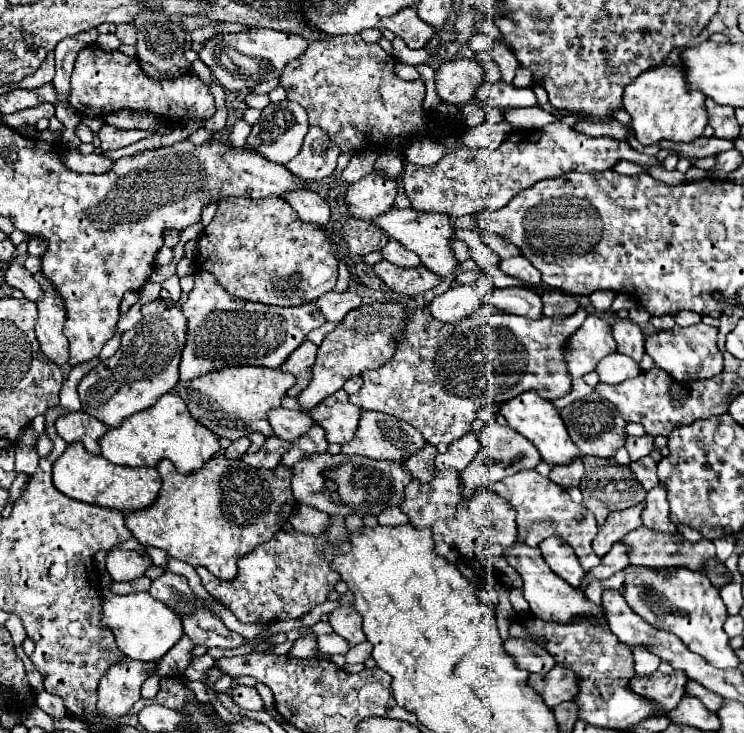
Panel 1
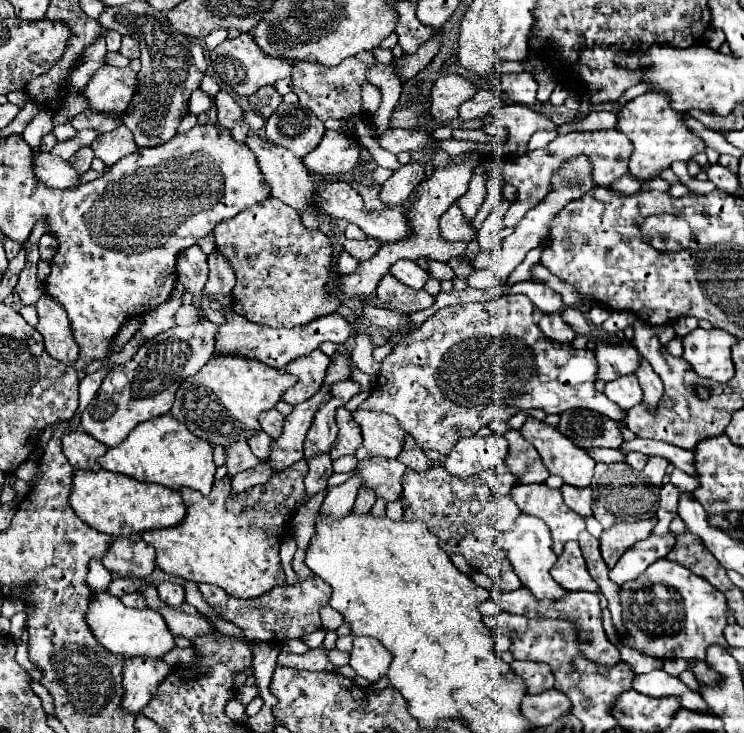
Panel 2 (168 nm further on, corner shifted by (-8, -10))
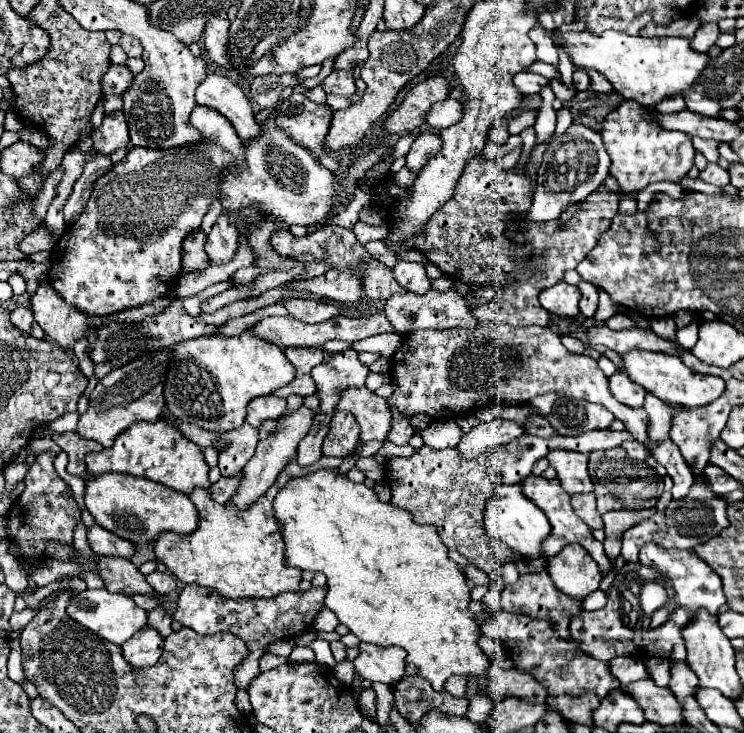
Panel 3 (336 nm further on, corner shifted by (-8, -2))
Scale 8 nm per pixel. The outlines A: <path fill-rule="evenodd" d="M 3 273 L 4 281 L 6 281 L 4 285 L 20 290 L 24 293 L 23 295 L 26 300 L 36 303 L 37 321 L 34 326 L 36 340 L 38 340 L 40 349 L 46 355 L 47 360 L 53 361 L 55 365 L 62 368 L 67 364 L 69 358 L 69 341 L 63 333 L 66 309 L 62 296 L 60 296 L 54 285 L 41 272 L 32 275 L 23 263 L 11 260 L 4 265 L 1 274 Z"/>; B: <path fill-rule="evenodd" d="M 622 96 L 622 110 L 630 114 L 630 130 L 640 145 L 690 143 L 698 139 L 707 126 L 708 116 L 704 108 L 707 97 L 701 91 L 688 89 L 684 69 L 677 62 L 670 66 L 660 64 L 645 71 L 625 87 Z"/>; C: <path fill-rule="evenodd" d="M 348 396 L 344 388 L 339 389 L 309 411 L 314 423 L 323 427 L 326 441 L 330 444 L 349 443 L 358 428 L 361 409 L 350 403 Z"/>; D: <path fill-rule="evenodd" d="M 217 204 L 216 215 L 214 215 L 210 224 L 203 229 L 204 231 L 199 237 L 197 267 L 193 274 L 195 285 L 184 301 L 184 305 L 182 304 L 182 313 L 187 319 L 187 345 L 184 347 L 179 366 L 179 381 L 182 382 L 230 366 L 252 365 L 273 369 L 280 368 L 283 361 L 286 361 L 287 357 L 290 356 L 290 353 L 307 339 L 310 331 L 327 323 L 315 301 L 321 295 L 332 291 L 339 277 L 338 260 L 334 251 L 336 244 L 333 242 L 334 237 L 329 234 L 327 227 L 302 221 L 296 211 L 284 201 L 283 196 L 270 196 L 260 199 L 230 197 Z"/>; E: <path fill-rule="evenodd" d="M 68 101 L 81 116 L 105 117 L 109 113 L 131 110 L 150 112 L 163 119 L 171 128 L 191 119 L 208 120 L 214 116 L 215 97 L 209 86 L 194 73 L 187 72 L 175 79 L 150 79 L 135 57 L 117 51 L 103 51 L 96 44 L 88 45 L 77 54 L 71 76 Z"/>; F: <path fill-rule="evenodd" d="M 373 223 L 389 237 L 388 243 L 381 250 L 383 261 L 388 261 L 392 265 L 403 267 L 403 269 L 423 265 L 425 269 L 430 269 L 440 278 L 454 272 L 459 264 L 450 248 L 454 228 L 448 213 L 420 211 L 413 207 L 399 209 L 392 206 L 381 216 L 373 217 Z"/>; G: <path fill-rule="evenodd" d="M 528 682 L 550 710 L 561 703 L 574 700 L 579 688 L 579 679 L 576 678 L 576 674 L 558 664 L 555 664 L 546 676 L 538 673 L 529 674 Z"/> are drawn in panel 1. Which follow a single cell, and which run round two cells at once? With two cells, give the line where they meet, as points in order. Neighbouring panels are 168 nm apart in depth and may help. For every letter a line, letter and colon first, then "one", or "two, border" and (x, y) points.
A: two, border (33, 275), (33, 279), (42, 292), (40, 298), (34, 301)
B: one
C: one
D: two, border (197, 266), (211, 272), (231, 296), (278, 306), (293, 306), (314, 302)
E: one
F: two, border (389, 239), (397, 240), (413, 252), (421, 264)
G: one

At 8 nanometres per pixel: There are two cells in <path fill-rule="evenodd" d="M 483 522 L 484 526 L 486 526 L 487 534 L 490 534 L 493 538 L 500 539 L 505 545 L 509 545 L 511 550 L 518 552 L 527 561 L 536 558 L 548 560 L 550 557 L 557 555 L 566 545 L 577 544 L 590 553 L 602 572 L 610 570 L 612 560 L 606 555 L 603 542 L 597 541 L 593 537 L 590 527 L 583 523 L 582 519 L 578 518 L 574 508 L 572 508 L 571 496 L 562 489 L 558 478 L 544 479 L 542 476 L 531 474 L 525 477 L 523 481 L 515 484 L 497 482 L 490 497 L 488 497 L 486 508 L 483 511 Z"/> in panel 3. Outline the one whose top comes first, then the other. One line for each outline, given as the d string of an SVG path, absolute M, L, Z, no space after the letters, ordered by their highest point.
M531 474L521 481L521 487L524 494L528 496L528 499L544 511L551 526L550 534L541 546L543 559L548 560L550 557L554 557L566 545L577 544L590 553L592 559L598 564L602 572L610 570L610 562L612 560L606 555L603 542L597 541L593 537L590 527L586 523L583 523L582 519L578 518L578 515L574 512L574 508L572 508L571 496L562 489L558 478L544 479L542 476Z
M497 482L483 511L483 522L487 534L509 545L511 550L518 552L527 561L542 558L541 546L550 534L551 526L544 511L524 494L521 482L515 484Z

